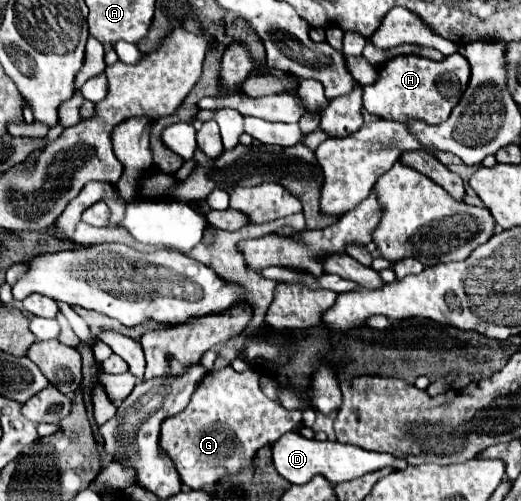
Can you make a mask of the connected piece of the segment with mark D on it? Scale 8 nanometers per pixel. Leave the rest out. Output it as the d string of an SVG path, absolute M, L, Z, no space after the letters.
M285 433L285 437L281 437L277 445L273 445L273 465L281 477L299 485L307 483L317 473L325 475L333 483L343 483L343 481L353 481L357 477L363 477L365 473L371 473L383 467L393 467L393 469L407 467L407 463L401 457L393 457L391 453L375 453L375 451L367 451L355 445L343 445L339 441L305 439L297 433Z

